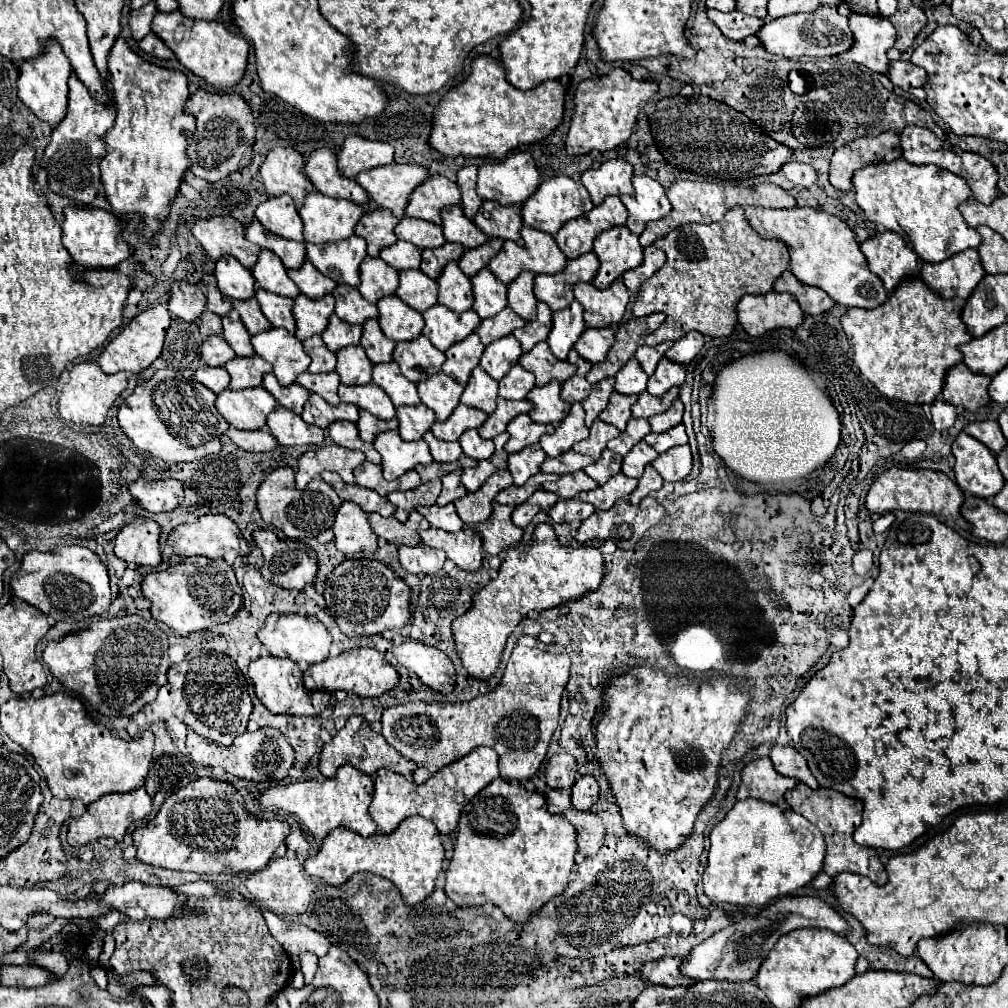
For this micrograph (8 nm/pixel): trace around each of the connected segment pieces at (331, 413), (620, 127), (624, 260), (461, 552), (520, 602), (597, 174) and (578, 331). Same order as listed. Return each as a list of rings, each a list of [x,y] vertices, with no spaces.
[[[311,394],[309,400],[307,400],[307,404],[305,404],[305,410],[303,410],[301,418],[303,418],[307,424],[315,424],[315,426],[319,426],[319,428],[327,428],[327,426],[333,424],[335,420],[357,422],[357,418],[359,418],[359,408],[353,406],[353,404],[345,404],[345,402],[341,402],[339,406],[331,406],[331,404],[327,404],[321,396]]]
[[[615,68],[605,76],[583,80],[575,90],[575,108],[569,124],[569,134],[565,140],[565,150],[569,156],[583,156],[593,150],[605,152],[623,144],[637,122],[641,102],[653,98],[657,84],[653,80],[635,80],[623,68]]]
[[[617,226],[601,232],[601,236],[597,236],[593,252],[597,254],[601,268],[591,284],[599,290],[607,288],[613,280],[619,280],[623,272],[637,268],[643,262],[639,236],[631,234],[627,226]]]
[[[427,528],[427,530],[421,530],[419,536],[423,544],[445,550],[447,558],[453,560],[461,570],[481,568],[481,560],[483,560],[481,536],[477,536],[475,530],[445,532],[437,528]]]
[[[539,524],[535,528],[529,546],[513,546],[499,568],[499,576],[491,580],[477,596],[473,596],[473,608],[453,622],[453,638],[463,660],[463,668],[477,680],[489,680],[499,664],[507,638],[531,610],[547,610],[571,600],[579,600],[585,594],[599,588],[603,578],[603,556],[591,546],[561,546],[551,524]]]
[[[607,160],[597,170],[587,170],[581,176],[581,184],[587,188],[593,204],[601,204],[605,196],[635,194],[631,186],[633,168],[627,160]]]
[[[571,302],[567,308],[553,312],[553,328],[549,332],[547,344],[555,358],[567,360],[569,350],[575,346],[579,336],[585,332],[585,322],[583,322],[583,312],[581,304]]]

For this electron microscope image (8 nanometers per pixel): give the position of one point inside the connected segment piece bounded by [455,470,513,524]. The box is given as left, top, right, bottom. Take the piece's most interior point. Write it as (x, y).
(476, 507)

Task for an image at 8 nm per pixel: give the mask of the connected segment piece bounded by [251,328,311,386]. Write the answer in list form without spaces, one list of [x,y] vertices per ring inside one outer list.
[[[271,328],[269,332],[255,334],[251,338],[251,344],[255,348],[255,354],[273,366],[273,372],[283,386],[293,384],[297,376],[309,368],[311,358],[303,350],[303,344],[283,328]]]

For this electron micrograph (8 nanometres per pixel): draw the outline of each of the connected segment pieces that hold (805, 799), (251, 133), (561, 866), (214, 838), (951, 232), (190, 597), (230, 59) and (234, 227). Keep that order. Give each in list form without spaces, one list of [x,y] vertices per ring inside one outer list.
[[[801,782],[793,790],[785,792],[785,800],[793,812],[809,818],[823,832],[825,842],[827,842],[827,856],[823,862],[823,872],[827,876],[837,876],[839,872],[853,872],[859,876],[867,876],[871,882],[875,882],[879,886],[887,882],[887,872],[885,872],[877,852],[871,848],[859,846],[853,840],[853,832],[861,824],[861,812],[863,812],[861,800],[849,798],[841,792],[833,792],[827,788],[811,790],[809,786],[805,786]]]
[[[199,88],[187,102],[185,112],[193,114],[197,120],[197,130],[193,136],[193,144],[187,148],[191,158],[191,172],[209,182],[215,184],[223,178],[227,178],[233,172],[243,170],[251,164],[251,148],[255,142],[255,124],[251,110],[247,102],[243,102],[237,94],[209,94],[207,90]]]
[[[497,778],[485,786],[461,812],[455,852],[449,868],[445,870],[445,892],[447,896],[451,896],[451,892],[479,892],[485,896],[485,902],[495,904],[509,920],[523,926],[535,910],[539,910],[545,902],[559,896],[567,888],[575,854],[577,832],[573,824],[559,814],[549,814],[545,808],[545,796],[541,792],[529,792],[519,782]]]
[[[153,764],[145,790],[155,802],[161,802],[155,818],[145,828],[133,832],[137,858],[145,864],[197,874],[255,872],[267,866],[277,846],[291,832],[289,822],[257,814],[257,794],[245,794],[243,798],[229,782],[199,778],[181,788],[173,766]]]
[[[899,158],[895,162],[869,164],[863,170],[857,170],[853,174],[853,186],[857,204],[865,216],[887,230],[899,232],[907,242],[911,240],[911,248],[929,264],[943,262],[945,258],[967,248],[977,248],[983,242],[981,234],[971,228],[959,212],[959,204],[967,202],[973,194],[967,182],[953,172],[931,164],[909,164]]]
[[[191,556],[167,570],[149,572],[141,582],[141,590],[151,602],[153,618],[181,636],[233,620],[243,604],[233,568],[225,560],[209,560],[203,556]]]
[[[179,12],[153,16],[151,32],[159,36],[177,56],[177,60],[195,76],[199,76],[205,84],[215,90],[225,90],[241,82],[247,68],[249,42],[237,34],[231,34],[221,22],[203,22],[203,20],[185,20]]]
[[[233,216],[195,218],[193,236],[205,248],[205,254],[213,260],[229,254],[235,256],[245,268],[253,268],[261,248],[245,238],[245,226]]]

